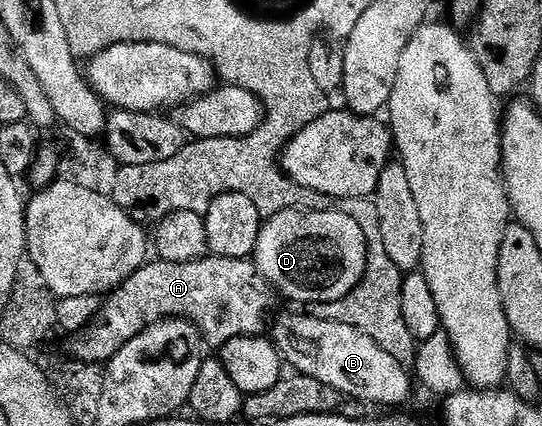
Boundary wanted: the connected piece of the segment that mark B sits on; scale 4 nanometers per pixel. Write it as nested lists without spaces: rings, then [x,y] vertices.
[[[303,316],[274,317],[269,336],[275,349],[300,376],[317,378],[325,386],[333,386],[344,398],[368,400],[371,404],[403,404],[411,396],[413,376],[391,352],[375,341],[374,335],[361,334],[353,325],[329,322]]]

